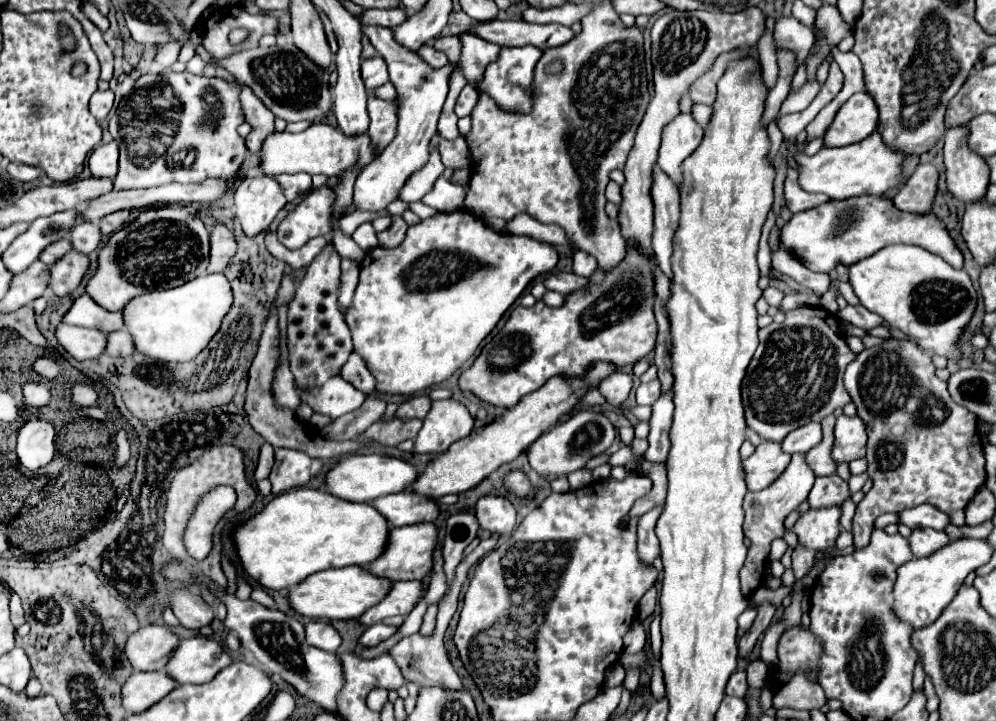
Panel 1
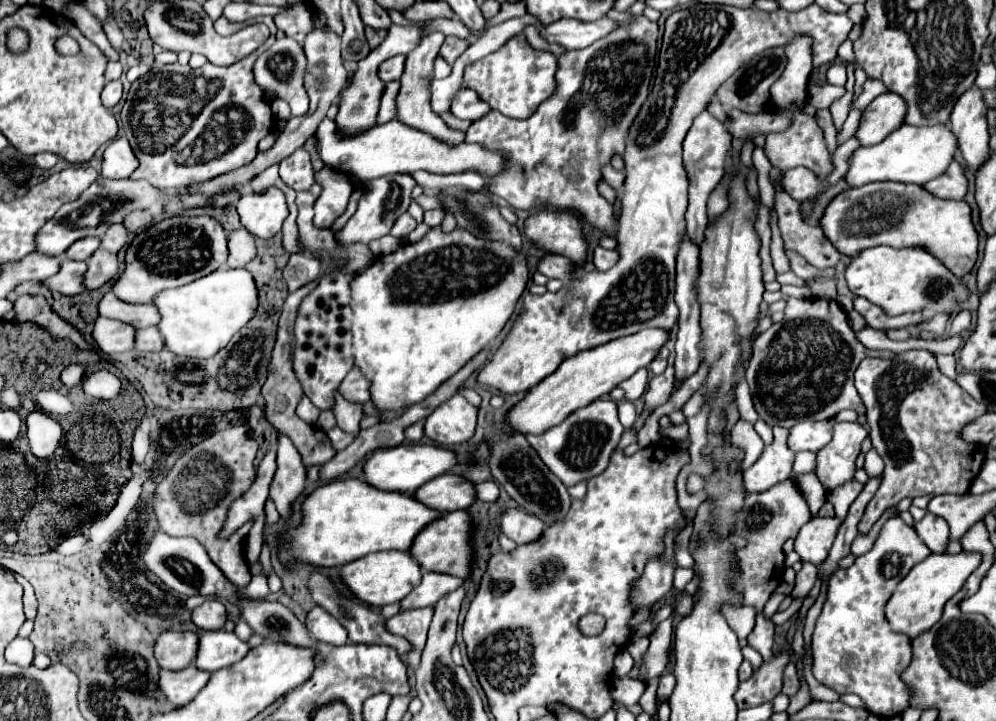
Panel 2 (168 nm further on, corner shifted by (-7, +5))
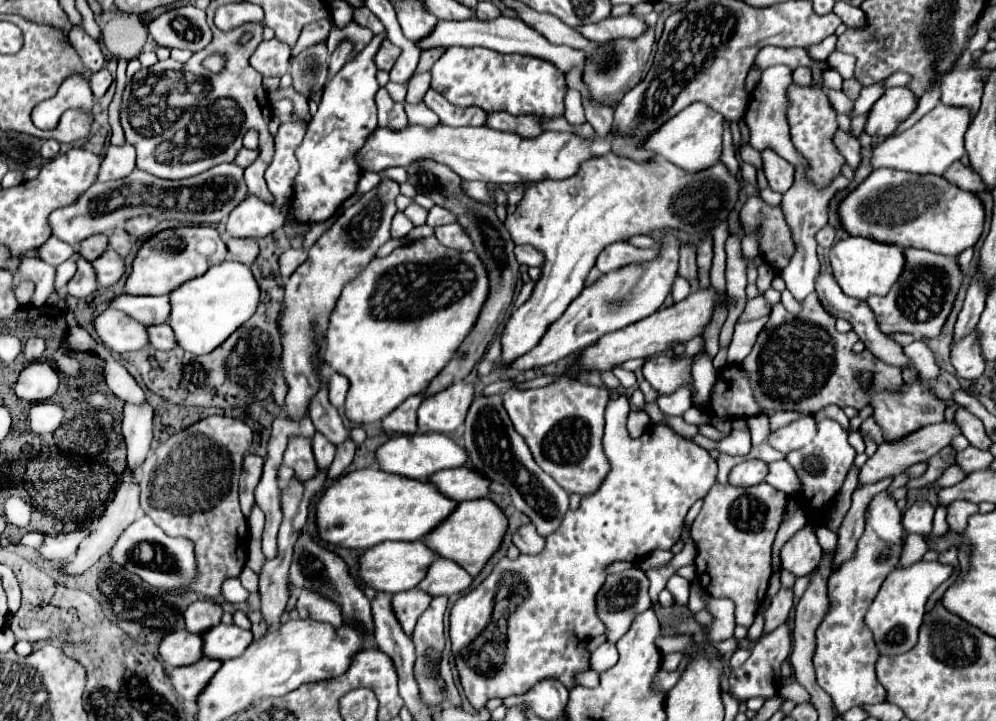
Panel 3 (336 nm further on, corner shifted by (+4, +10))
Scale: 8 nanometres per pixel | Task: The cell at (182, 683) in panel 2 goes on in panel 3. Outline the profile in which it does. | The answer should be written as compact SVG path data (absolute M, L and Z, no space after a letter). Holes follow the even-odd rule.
M202 658L202 660L194 662L194 664L170 670L168 680L170 680L172 688L176 690L176 694L180 694L188 702L196 702L196 696L208 684L212 674L216 674L220 664L222 664L220 660Z

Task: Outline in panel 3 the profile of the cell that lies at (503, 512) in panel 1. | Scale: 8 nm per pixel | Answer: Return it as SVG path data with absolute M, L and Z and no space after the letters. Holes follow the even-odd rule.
M524 524L520 526L514 536L512 536L512 542L516 544L516 548L522 552L522 554L538 554L542 548L544 548L544 538L540 534L536 534L536 528L530 524Z

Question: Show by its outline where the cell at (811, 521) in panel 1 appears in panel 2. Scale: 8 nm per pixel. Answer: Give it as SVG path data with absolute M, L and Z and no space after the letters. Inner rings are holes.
M813 517L809 523L805 523L795 539L795 551L799 553L801 561L821 565L829 555L839 525L841 521L837 517Z

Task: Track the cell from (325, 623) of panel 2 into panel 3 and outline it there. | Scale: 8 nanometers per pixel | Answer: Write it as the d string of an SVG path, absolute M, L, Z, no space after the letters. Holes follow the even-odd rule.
M302 590L296 610L300 614L302 620L316 620L316 622L326 622L332 624L334 628L340 628L342 616L340 616L340 608L328 600L324 600L320 594L312 594L308 590Z

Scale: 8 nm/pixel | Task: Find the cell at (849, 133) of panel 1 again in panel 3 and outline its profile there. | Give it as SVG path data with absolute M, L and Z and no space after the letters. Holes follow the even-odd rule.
M890 88L874 102L868 112L864 132L870 136L886 138L894 134L900 122L904 122L910 112L916 108L918 100L908 88Z

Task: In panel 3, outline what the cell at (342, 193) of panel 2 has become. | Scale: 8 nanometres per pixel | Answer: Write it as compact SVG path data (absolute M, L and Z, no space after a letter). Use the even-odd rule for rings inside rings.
M386 32L376 34L370 44L352 60L348 60L344 68L324 86L318 112L316 116L312 116L304 142L296 150L300 172L294 182L292 206L300 222L316 224L328 220L356 190L360 168L354 162L354 154L364 144L366 136L376 128L374 96L380 86L376 80L378 68L374 64L374 56L384 38Z

